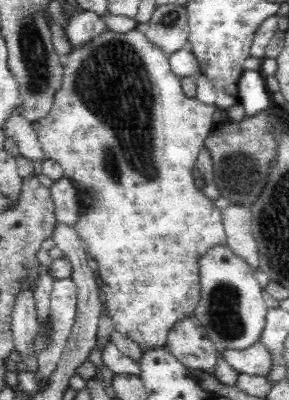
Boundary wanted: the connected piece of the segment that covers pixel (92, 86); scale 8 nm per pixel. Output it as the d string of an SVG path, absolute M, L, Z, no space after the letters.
M136 27L127 33L118 33L114 30L100 32L99 35L88 40L87 43L71 50L63 58L63 61L63 83L60 84L59 91L55 93L55 101L50 112L43 119L38 120L37 139L41 144L44 158L59 163L63 168L64 175L70 180L75 179L78 183L76 190L82 214L74 228L89 258L95 259L98 263L95 272L99 280L105 283L105 287L101 287L103 293L105 293L103 302L107 305L114 329L125 337L132 339L142 351L164 347L171 327L179 319L193 316L199 299L201 299L199 259L203 258L207 251L214 249L216 246L228 246L227 234L225 234L223 221L221 221L221 209L217 209L215 203L195 187L195 177L193 177L193 167L196 167L196 159L200 149L204 146L203 143L206 141L207 135L212 131L213 114L218 107L216 105L207 107L196 98L185 96L182 91L181 78L173 73L170 68L170 61L163 54L161 48L151 43L150 39L147 39L143 27Z

